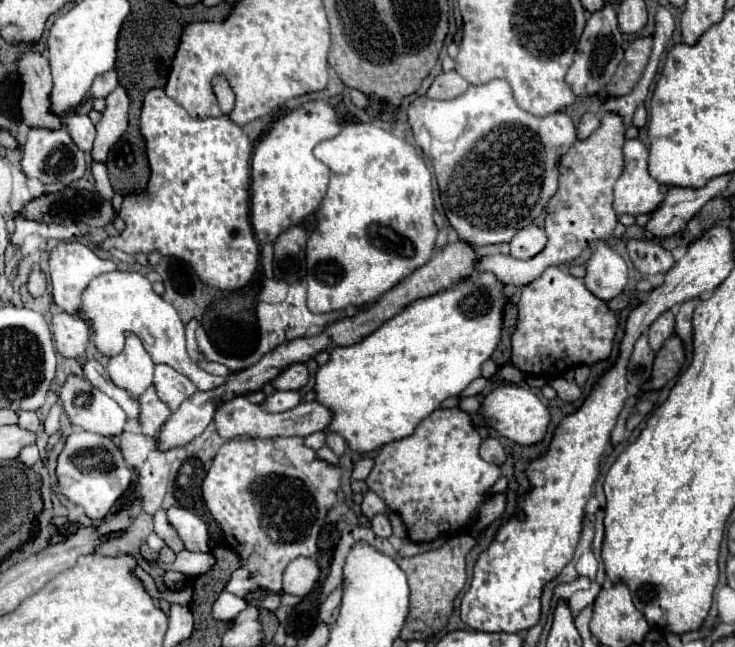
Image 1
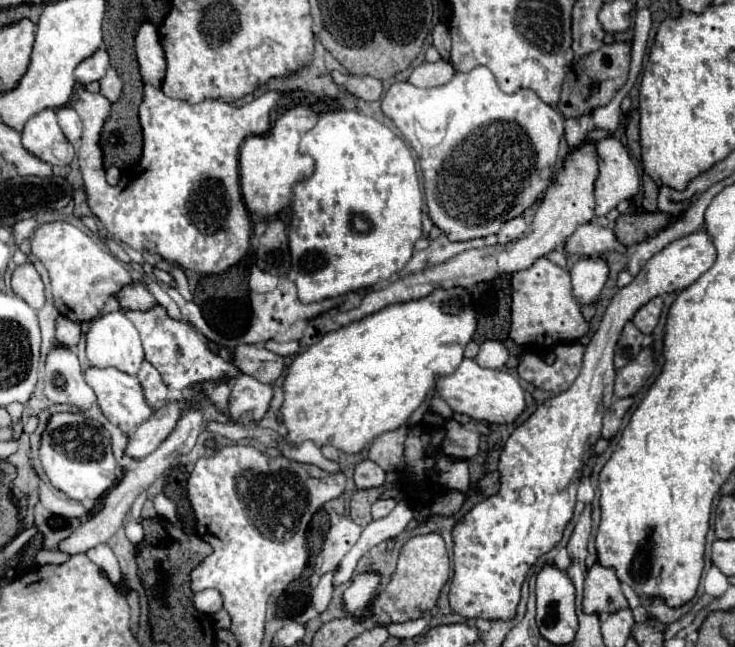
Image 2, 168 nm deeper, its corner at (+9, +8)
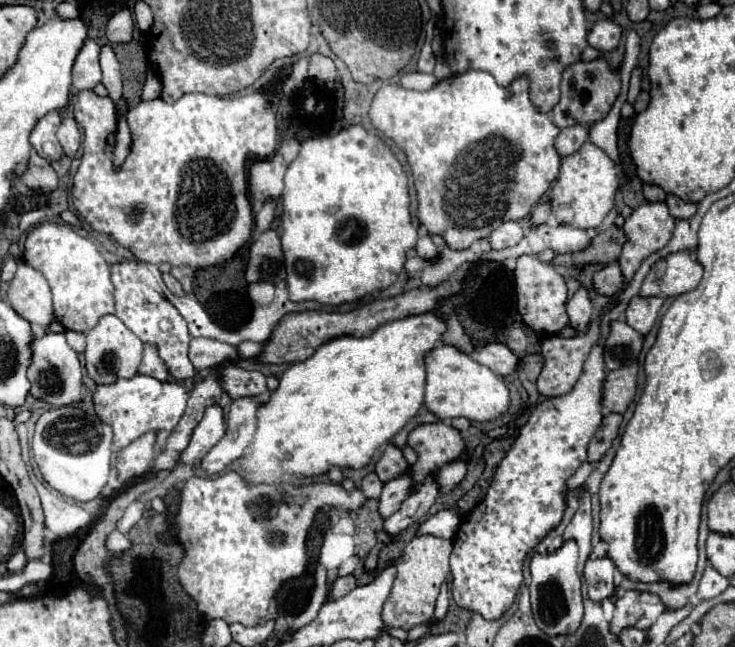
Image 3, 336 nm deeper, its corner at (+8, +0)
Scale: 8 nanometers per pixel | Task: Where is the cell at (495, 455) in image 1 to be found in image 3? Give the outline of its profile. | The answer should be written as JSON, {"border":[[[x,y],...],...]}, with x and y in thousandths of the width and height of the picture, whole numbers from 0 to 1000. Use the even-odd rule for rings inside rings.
{"border":[[[605,651],[567,657],[556,669],[554,688],[567,700],[569,706],[567,714],[559,722],[562,756],[573,750],[581,731],[622,709],[624,700],[630,700],[633,694],[627,669],[619,660],[608,657]]]}

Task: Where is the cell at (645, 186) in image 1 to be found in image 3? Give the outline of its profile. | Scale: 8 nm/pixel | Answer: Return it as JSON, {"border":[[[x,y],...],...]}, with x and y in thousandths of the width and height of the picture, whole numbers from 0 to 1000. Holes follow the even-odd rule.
{"border":[[[801,218],[790,224],[780,240],[763,243],[761,274],[750,292],[750,329],[758,345],[774,348],[782,354],[804,354],[815,351],[820,335],[837,314],[837,301],[842,292],[837,252]]]}

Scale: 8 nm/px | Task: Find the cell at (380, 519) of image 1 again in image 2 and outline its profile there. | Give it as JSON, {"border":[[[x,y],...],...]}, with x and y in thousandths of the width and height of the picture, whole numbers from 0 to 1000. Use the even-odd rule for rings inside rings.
{"border":[[[514,771],[509,781],[506,781],[506,802],[520,802],[520,799],[525,799],[533,787],[539,784],[539,774],[533,774],[533,771]]]}

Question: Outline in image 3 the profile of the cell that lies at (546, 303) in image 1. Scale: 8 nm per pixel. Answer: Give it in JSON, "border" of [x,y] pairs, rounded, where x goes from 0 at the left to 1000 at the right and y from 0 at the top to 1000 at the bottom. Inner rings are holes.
{"border":[[[709,394],[701,413],[701,440],[703,440],[703,478],[712,496],[736,518],[750,518],[774,502],[774,490],[769,484],[771,444],[766,428],[755,419],[752,410],[733,403],[725,394]]]}

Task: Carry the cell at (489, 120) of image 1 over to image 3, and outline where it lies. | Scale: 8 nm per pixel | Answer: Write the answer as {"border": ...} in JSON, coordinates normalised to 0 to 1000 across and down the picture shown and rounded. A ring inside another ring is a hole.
{"border":[[[638,107],[633,113],[622,113],[622,116],[600,122],[584,141],[556,141],[556,138],[548,138],[546,131],[521,131],[507,150],[507,159],[505,159],[505,168],[502,168],[502,184],[505,184],[505,190],[513,202],[518,202],[524,212],[535,215],[535,221],[529,219],[524,224],[532,230],[532,236],[537,240],[537,246],[543,249],[543,255],[548,258],[548,267],[554,274],[556,332],[565,332],[569,340],[563,346],[565,351],[569,354],[569,349],[578,349],[586,363],[600,363],[614,385],[635,385],[641,376],[646,376],[657,366],[665,366],[668,354],[676,354],[684,342],[703,342],[703,338],[720,332],[722,323],[744,298],[744,292],[750,289],[750,283],[758,277],[758,267],[761,267],[763,243],[752,227],[752,218],[761,209],[761,196],[755,196],[755,190],[750,187],[750,181],[744,175],[733,175],[722,162],[722,156],[720,156],[720,122],[717,119],[703,119],[695,131],[682,134],[682,131],[673,128],[673,122],[665,113]]]}

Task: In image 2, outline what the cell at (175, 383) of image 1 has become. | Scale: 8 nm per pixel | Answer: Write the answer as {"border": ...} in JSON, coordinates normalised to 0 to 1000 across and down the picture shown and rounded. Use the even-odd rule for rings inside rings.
{"border":[[[210,474],[199,484],[171,484],[171,490],[185,502],[190,524],[196,530],[199,558],[215,570],[220,580],[220,589],[229,601],[250,601],[267,589],[294,589],[294,586],[310,586],[327,580],[327,573],[310,561],[307,555],[286,546],[278,530],[278,518],[267,509],[261,509],[256,499],[237,496],[229,490],[223,474]]]}

